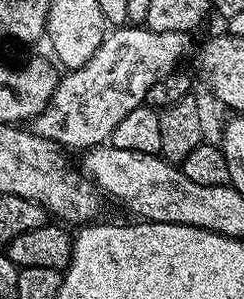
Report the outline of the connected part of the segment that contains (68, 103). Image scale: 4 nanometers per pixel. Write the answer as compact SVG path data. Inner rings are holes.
M117 26L112 30L106 31L105 41L99 46L99 50L95 50L95 54L91 57L82 68L74 68L66 71L64 75L57 81L57 89L55 94L51 94L51 98L47 102L47 106L37 116L33 117L31 121L32 131L36 132L38 136L47 138L61 145L66 150L72 150L72 148L78 148L78 150L84 150L87 148L95 148L99 144L106 143L112 137L115 126L119 126L119 122L123 122L123 118L127 118L127 114L131 114L131 110L142 107L145 104L147 98L147 90L151 90L151 86L155 86L160 80L165 79L170 72L174 71L178 67L177 64L181 60L181 55L189 48L189 39L191 39L190 33L187 32L156 32L151 30L148 26Z

